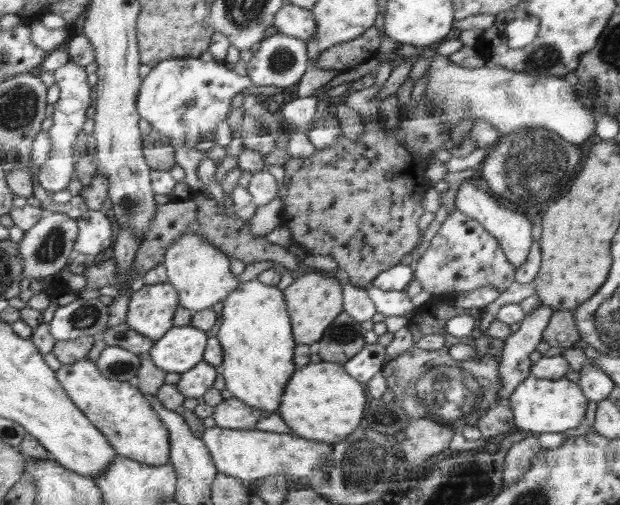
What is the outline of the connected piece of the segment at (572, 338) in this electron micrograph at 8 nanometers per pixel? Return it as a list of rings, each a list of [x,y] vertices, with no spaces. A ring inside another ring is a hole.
[[[556,310],[544,329],[542,340],[554,348],[574,348],[580,340],[572,310]]]

